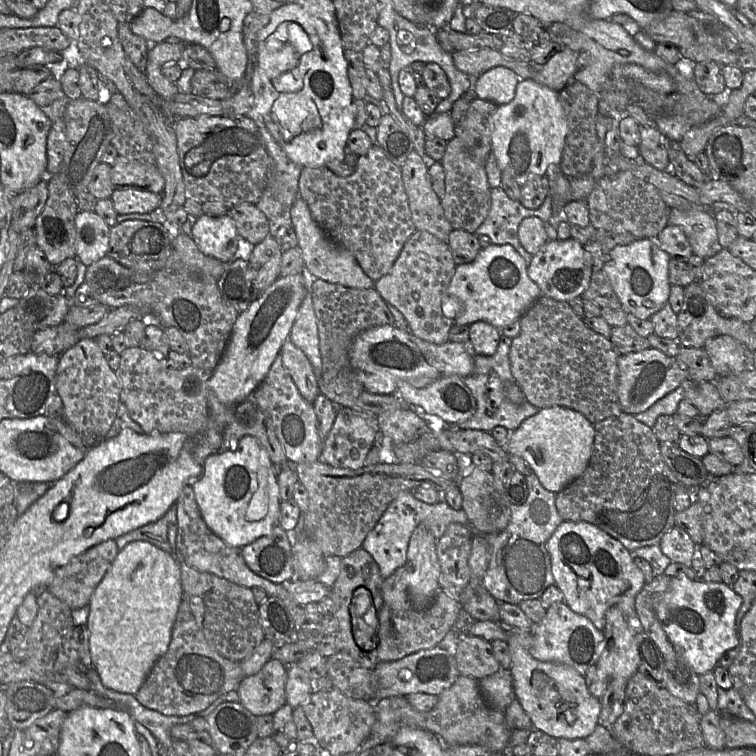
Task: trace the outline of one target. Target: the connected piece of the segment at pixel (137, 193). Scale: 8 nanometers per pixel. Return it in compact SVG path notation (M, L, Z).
M116 188L110 198L118 214L151 213L159 209L162 194L142 189Z

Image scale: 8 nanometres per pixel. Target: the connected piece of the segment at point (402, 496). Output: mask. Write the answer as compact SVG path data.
M403 491L399 493L399 495L390 503L390 505L383 513L375 527L368 533L368 535L363 541L362 548L374 558L374 560L379 566L382 577L385 579L388 578L391 574L393 574L398 568L406 564L409 541L416 527L426 527L432 532L434 538L436 540L439 540L443 536L448 525L450 525L451 523L460 523L462 525L469 526L469 528L474 533L476 533L470 526L469 520L463 509L453 509L444 499L438 503L428 504L416 499L410 491Z

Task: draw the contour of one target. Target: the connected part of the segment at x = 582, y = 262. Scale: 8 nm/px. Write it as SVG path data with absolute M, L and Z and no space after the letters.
M572 238L568 240L548 241L533 255L527 266L529 278L537 284L541 296L554 299L559 302L570 302L581 297L589 286L594 261L584 246Z

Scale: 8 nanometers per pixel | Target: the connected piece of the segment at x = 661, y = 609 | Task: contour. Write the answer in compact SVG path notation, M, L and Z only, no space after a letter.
M679 575L671 578L655 612L678 658L702 675L712 672L721 656L739 644L736 615L742 602L742 597L724 582L691 580Z

